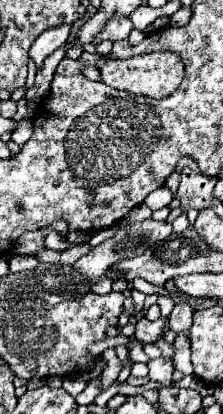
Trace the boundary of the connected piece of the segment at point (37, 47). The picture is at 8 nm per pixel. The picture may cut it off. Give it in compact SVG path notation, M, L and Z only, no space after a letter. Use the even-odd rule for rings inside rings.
M57 26L57 28L49 28L45 30L29 48L29 58L37 64L37 68L41 68L43 60L53 54L57 48L61 48L67 38L69 38L69 30L71 26Z

